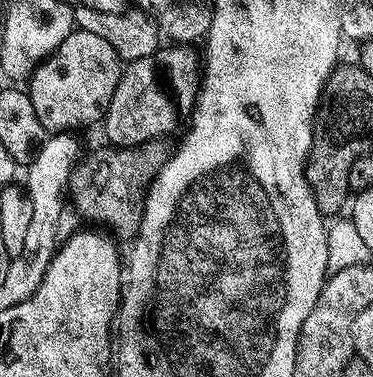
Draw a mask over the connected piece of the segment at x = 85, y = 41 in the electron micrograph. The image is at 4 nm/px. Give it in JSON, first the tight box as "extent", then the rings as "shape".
{"extent":[26,29,121,133],"shape":[[[79,29],[70,32],[66,41],[32,70],[26,83],[30,101],[34,101],[34,113],[38,113],[45,132],[72,133],[77,130],[75,127],[99,120],[108,110],[121,72],[121,57],[106,37]]]}

